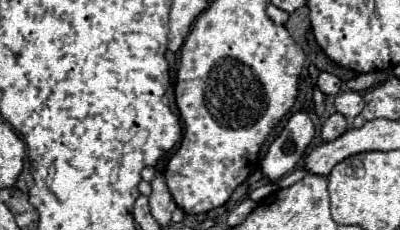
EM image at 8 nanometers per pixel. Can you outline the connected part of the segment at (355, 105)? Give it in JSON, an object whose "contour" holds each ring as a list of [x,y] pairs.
{"contour":[[[345,91],[345,93],[337,93],[335,97],[335,109],[345,115],[349,121],[353,121],[355,115],[361,113],[361,109],[365,107],[363,95],[357,91]]]}

